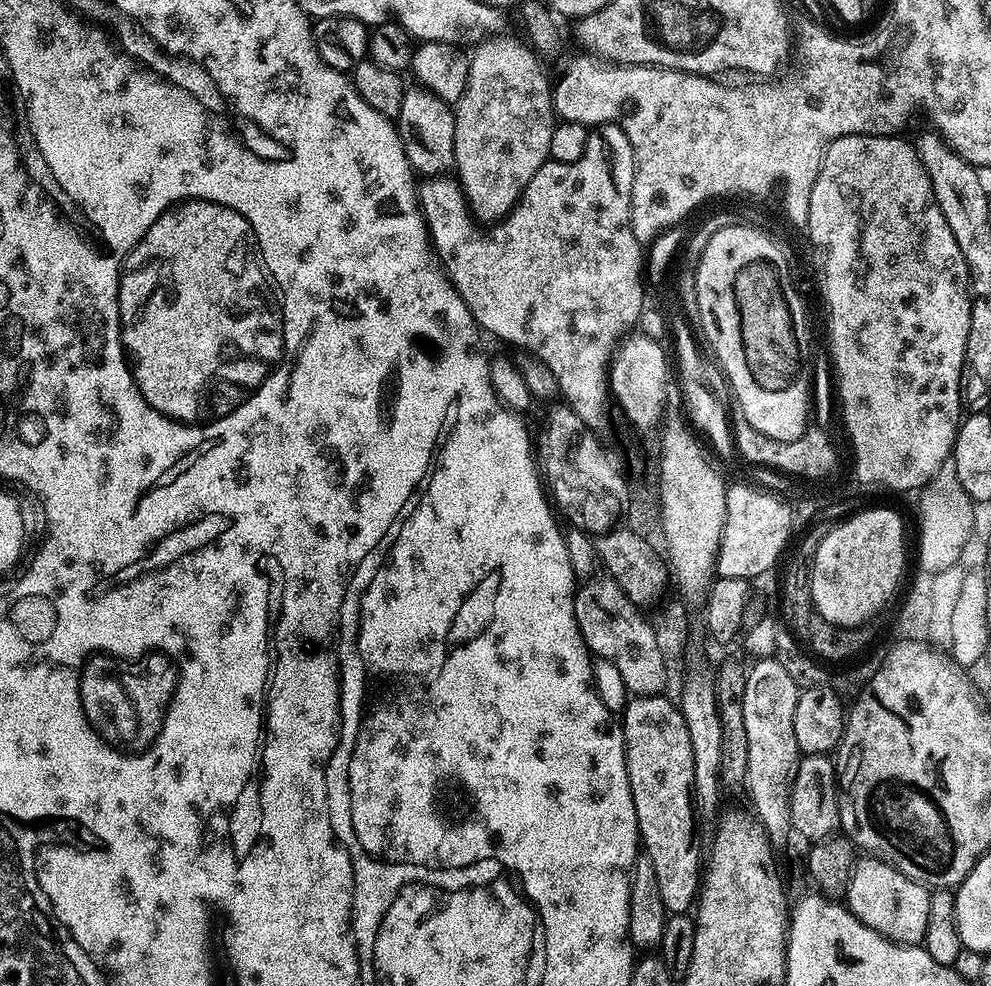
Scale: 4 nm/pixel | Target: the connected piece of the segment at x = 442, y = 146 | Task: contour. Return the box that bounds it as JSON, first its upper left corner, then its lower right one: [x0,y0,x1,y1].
[394,87,455,178]

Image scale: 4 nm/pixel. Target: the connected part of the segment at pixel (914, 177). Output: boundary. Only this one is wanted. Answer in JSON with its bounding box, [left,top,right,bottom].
[806,134,974,494]

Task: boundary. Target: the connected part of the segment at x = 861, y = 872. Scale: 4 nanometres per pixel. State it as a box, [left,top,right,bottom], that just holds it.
[846,858,930,945]

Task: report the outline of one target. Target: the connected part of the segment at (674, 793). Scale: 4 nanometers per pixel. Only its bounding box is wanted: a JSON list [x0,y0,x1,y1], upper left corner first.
[622,694,702,914]

